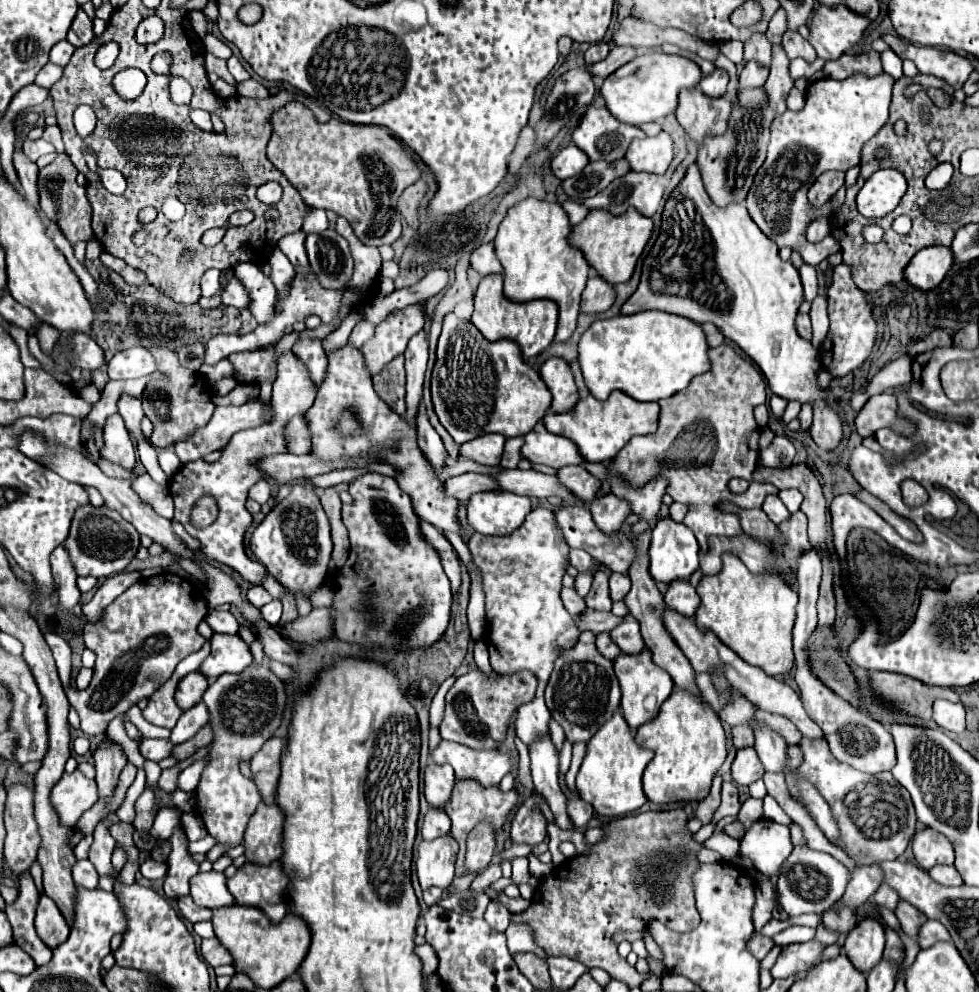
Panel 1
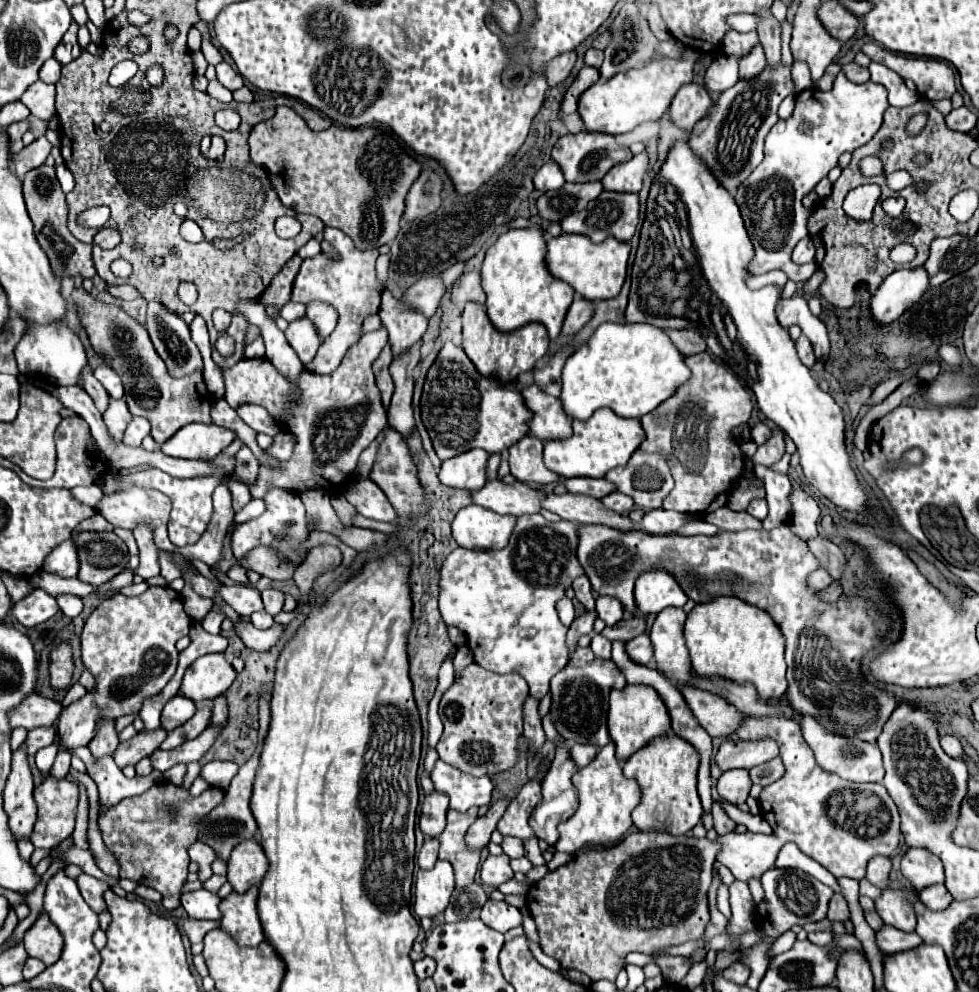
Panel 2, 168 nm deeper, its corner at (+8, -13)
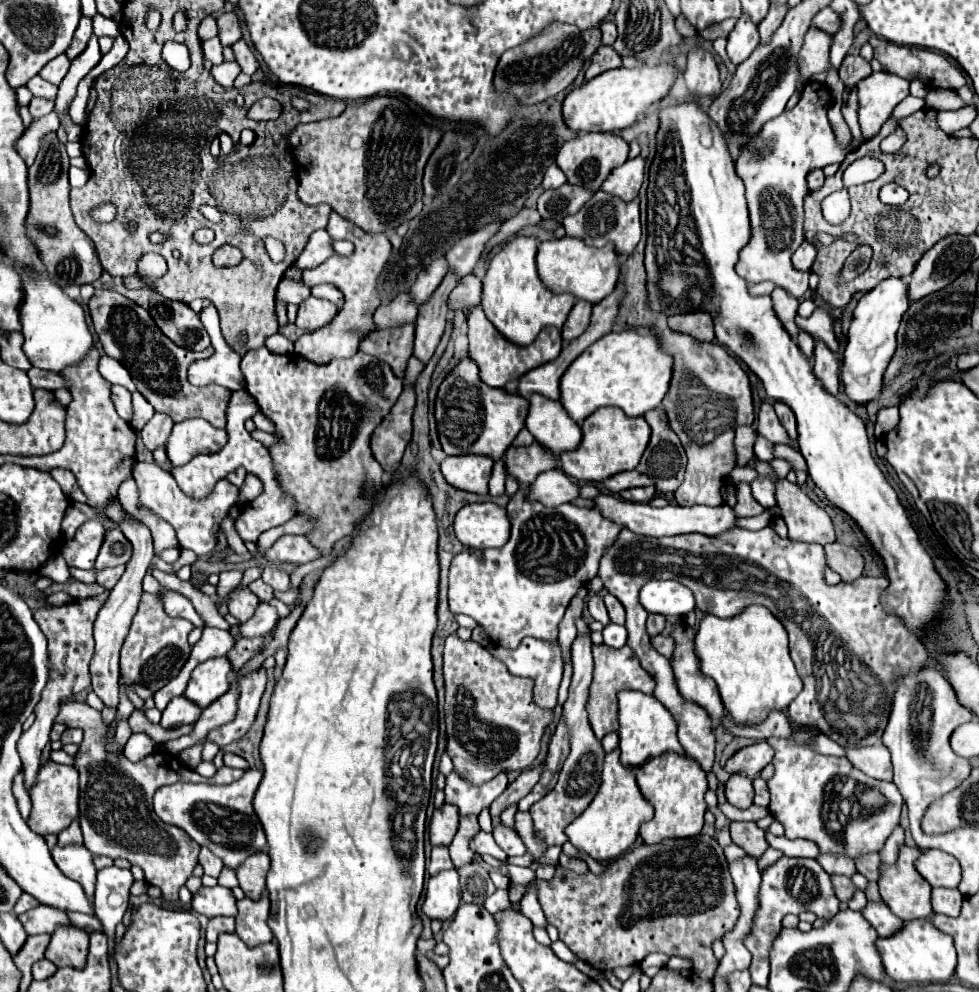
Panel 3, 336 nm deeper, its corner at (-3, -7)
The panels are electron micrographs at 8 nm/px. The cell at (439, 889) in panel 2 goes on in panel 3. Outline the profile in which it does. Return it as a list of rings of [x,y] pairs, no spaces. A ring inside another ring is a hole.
[[[442,870],[432,876],[426,884],[426,900],[422,904],[422,912],[430,920],[448,920],[460,906],[462,892],[456,870]]]

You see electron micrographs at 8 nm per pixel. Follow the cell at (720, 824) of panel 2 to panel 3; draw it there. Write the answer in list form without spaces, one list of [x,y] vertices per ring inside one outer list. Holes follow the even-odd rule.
[[[732,822],[730,824],[732,840],[746,850],[746,854],[760,858],[764,850],[768,848],[768,842],[764,838],[764,830],[760,830],[754,822]]]

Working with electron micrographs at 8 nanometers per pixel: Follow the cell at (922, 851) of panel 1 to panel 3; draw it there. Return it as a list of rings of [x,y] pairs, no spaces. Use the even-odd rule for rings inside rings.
[[[922,850],[916,870],[932,888],[956,888],[960,884],[960,864],[940,850]]]

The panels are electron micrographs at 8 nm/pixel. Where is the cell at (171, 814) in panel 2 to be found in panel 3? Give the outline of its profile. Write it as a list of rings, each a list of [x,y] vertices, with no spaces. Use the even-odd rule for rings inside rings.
[[[64,702],[60,706],[60,714],[56,718],[62,724],[74,726],[74,728],[82,728],[86,734],[86,752],[78,752],[74,756],[74,768],[80,772],[80,828],[84,834],[84,846],[94,854],[94,856],[110,856],[110,858],[126,858],[132,864],[140,866],[146,874],[146,882],[152,886],[158,886],[162,890],[162,898],[168,902],[176,902],[178,900],[178,890],[180,886],[186,884],[186,880],[192,876],[194,866],[198,864],[198,852],[200,846],[178,826],[172,824],[164,824],[156,818],[154,810],[152,810],[152,796],[154,792],[164,786],[164,784],[174,784],[174,782],[206,782],[206,784],[230,784],[238,778],[242,778],[242,774],[246,770],[232,770],[222,766],[216,776],[212,778],[204,778],[200,774],[196,774],[194,770],[186,768],[184,764],[180,764],[180,760],[168,752],[154,752],[148,754],[146,758],[142,758],[140,762],[130,762],[124,756],[124,750],[120,750],[118,754],[112,754],[106,750],[106,744],[114,742],[114,732],[110,732],[110,724],[106,724],[102,720],[102,714],[94,708],[90,708],[88,704],[82,702]]]

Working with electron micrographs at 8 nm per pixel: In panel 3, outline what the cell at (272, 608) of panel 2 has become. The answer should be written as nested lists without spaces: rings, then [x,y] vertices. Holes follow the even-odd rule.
[[[266,566],[264,572],[262,572],[262,580],[266,584],[270,584],[274,590],[288,590],[290,586],[290,578],[288,578],[288,572],[282,570],[282,568],[272,568],[272,566]]]

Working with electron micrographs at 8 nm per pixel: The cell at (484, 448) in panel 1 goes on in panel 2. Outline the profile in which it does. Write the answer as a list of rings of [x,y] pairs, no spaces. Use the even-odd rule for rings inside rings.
[[[469,450],[455,458],[443,462],[439,470],[439,480],[445,486],[455,486],[463,490],[479,490],[485,486],[485,466],[489,454],[485,450]]]

